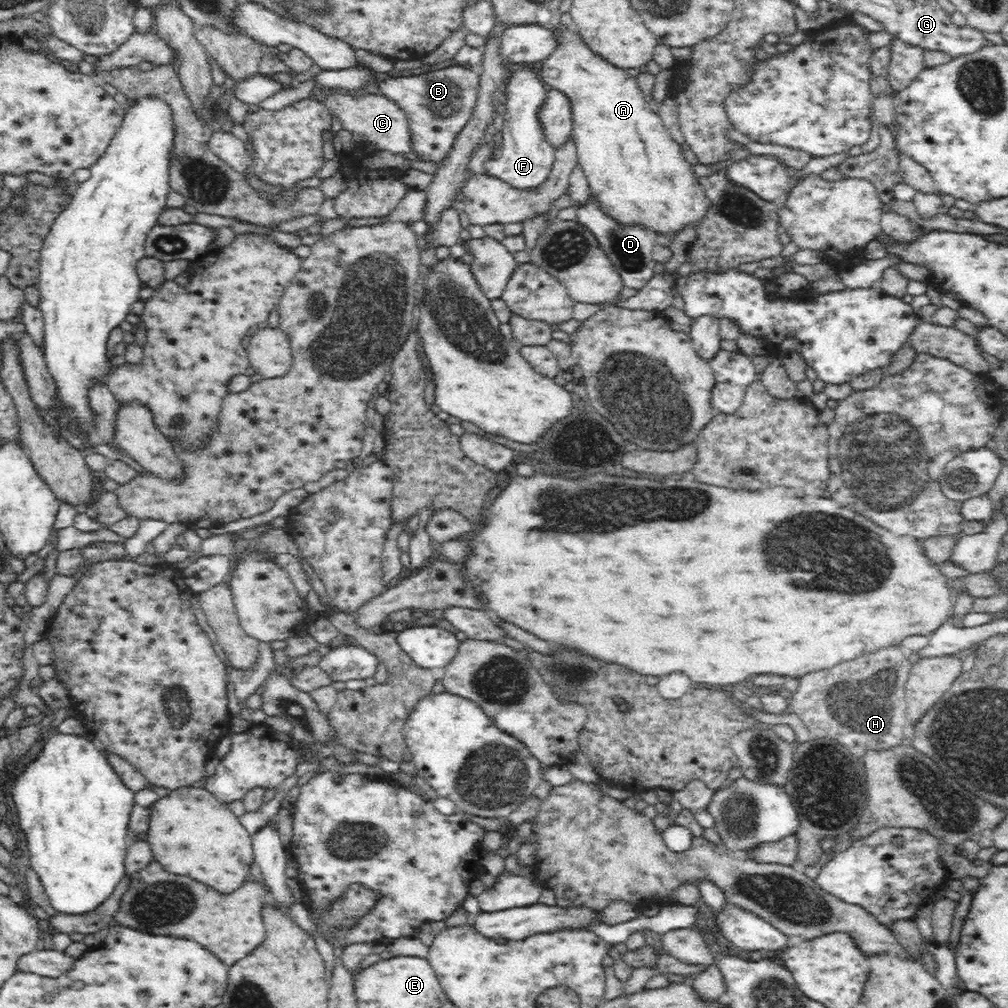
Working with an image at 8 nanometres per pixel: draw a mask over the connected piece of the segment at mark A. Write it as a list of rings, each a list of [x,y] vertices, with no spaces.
[[[558,23],[550,26],[550,31],[555,45],[543,60],[542,67],[537,69],[537,76],[544,86],[564,93],[568,99],[579,165],[591,192],[599,197],[603,208],[623,224],[646,225],[656,234],[667,236],[700,220],[708,208],[708,199],[704,198],[704,191],[680,144],[672,139],[662,120],[648,105],[648,97],[642,94],[636,77],[631,76],[628,69],[618,68],[596,54],[577,30],[574,32]]]

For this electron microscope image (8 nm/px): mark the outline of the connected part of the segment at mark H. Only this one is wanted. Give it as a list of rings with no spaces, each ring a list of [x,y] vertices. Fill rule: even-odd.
[[[889,645],[861,653],[852,661],[844,661],[820,672],[809,672],[798,678],[799,687],[789,697],[789,711],[804,722],[814,738],[837,740],[855,758],[861,758],[868,750],[890,749],[901,744],[902,731],[908,722],[908,700],[904,683],[909,675],[909,653],[902,645]]]

